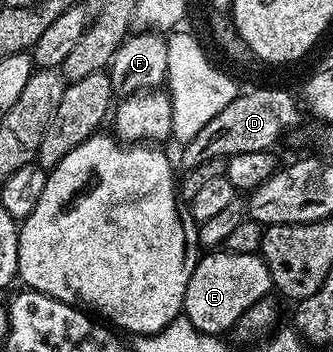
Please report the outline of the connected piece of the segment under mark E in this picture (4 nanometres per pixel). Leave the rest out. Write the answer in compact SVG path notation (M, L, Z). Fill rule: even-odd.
M207 251L196 260L193 275L189 275L182 316L187 317L199 333L223 335L226 329L227 332L234 330L241 317L255 303L264 300L272 289L269 267L258 252Z

